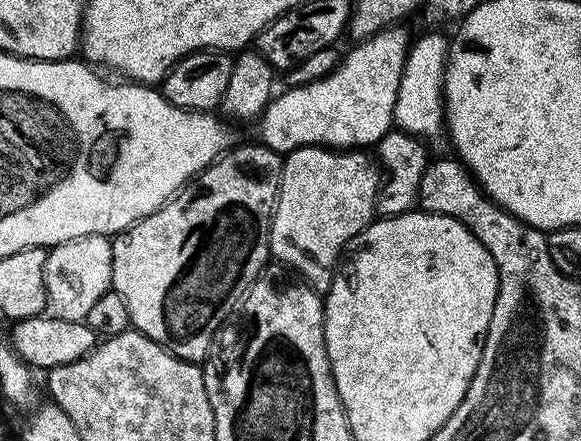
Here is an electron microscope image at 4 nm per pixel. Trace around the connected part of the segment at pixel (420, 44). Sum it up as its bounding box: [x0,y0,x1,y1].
[393,33,450,146]

